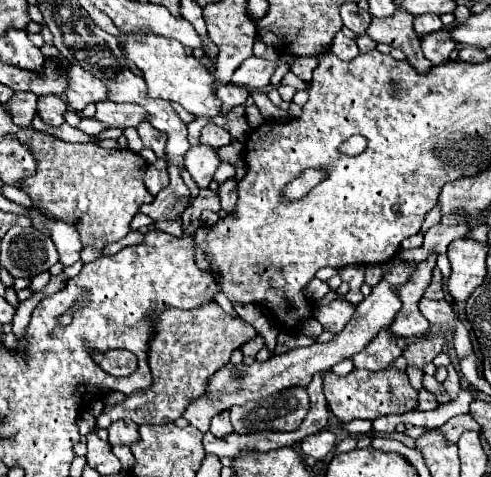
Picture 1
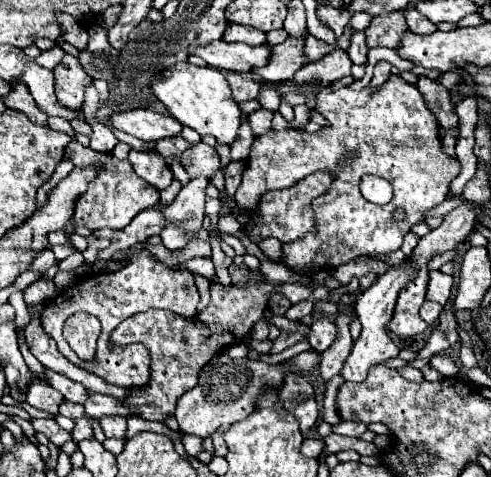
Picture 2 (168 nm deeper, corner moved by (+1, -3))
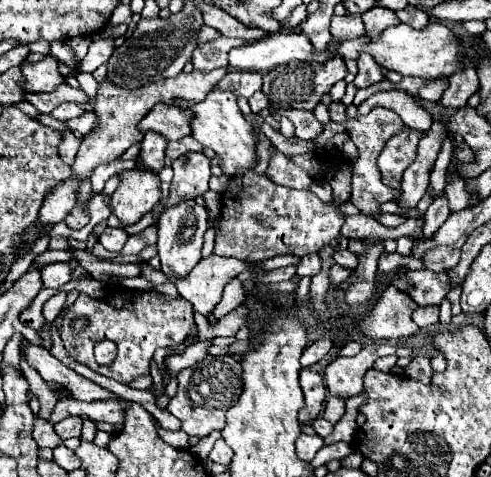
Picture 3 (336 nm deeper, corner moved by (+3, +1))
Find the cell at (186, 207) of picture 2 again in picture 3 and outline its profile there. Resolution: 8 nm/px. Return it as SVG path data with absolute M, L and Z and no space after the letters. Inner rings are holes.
M194 199L180 201L178 205L166 207L158 221L158 257L162 263L162 271L170 277L184 277L202 257L202 243L204 233L208 229L208 215L202 205L198 205Z

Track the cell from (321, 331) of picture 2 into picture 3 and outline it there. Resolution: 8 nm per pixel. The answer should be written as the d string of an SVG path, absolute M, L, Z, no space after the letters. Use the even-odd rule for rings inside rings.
M318 337L310 347L304 349L302 359L300 359L302 367L310 367L310 365L318 363L330 349L332 349L332 341L328 337Z

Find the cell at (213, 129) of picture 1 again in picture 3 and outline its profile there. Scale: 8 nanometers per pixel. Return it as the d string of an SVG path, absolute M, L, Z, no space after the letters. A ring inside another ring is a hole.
M186 153L180 159L172 161L174 179L170 185L170 197L164 207L176 205L184 199L194 199L200 193L208 191L210 179L210 159L204 153Z

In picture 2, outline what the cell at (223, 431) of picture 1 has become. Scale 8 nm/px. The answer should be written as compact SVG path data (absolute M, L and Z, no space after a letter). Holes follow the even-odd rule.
M216 431L216 433L212 435L212 439L214 439L214 455L216 455L216 457L226 457L228 447L226 447L226 443L224 443L224 431Z

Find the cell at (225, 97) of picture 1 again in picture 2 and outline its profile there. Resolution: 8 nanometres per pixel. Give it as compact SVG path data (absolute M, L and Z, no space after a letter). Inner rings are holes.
M248 73L248 75L228 75L226 77L232 89L232 95L236 99L236 103L244 103L250 99L258 97L258 91L262 87L262 79L258 79L258 75Z

